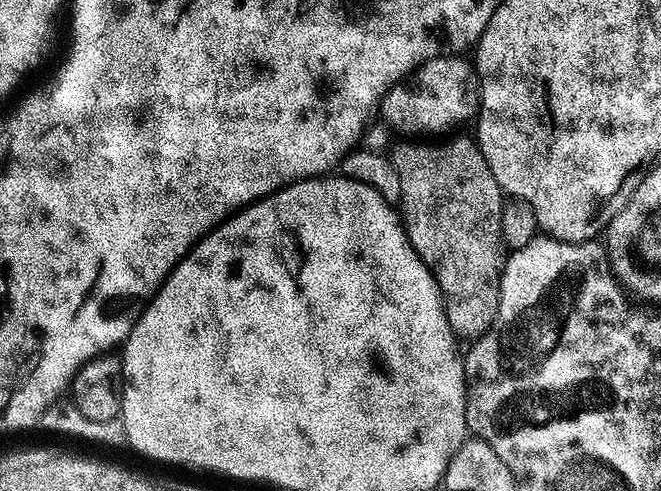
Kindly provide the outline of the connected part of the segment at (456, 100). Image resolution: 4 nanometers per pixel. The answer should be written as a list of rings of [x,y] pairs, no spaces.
[[[441,54],[428,60],[416,69],[414,75],[407,82],[394,84],[380,103],[379,115],[396,132],[401,132],[404,138],[430,138],[426,136],[440,136],[443,132],[452,132],[464,123],[475,121],[480,111],[480,80],[471,59],[463,60],[460,54]]]

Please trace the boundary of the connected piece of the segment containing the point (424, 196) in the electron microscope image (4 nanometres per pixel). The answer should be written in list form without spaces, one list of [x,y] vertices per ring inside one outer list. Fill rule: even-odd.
[[[462,136],[450,144],[440,144],[437,148],[428,146],[426,142],[400,142],[393,152],[390,152],[390,159],[396,165],[398,178],[401,179],[401,196],[398,201],[398,211],[402,217],[404,233],[410,238],[410,246],[422,258],[424,265],[432,271],[432,276],[436,279],[436,284],[440,287],[440,296],[444,300],[446,318],[450,322],[453,332],[457,337],[475,338],[481,336],[494,322],[498,314],[498,302],[500,301],[500,276],[504,272],[504,262],[506,259],[506,249],[500,239],[500,219],[504,209],[505,193],[500,191],[498,182],[494,182],[494,174],[490,174],[490,166],[486,166],[486,158],[482,158],[480,148],[476,145],[475,139]]]

